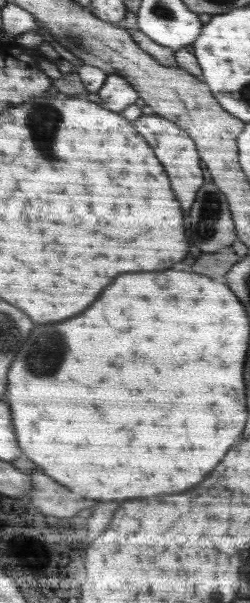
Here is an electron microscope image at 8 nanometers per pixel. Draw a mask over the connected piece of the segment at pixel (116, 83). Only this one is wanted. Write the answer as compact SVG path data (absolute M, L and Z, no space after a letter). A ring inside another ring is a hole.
M107 75L102 88L97 92L102 99L103 105L114 112L125 110L138 100L136 90L127 83L127 80L120 75Z

